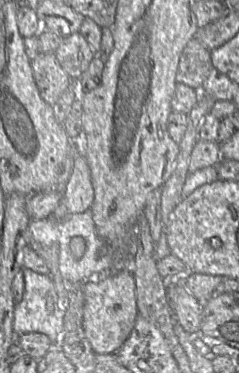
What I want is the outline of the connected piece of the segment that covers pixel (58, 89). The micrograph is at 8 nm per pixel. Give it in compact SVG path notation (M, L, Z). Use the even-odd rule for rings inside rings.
M39 52L31 60L31 67L41 98L52 106L73 85L72 79L59 64L55 53Z

